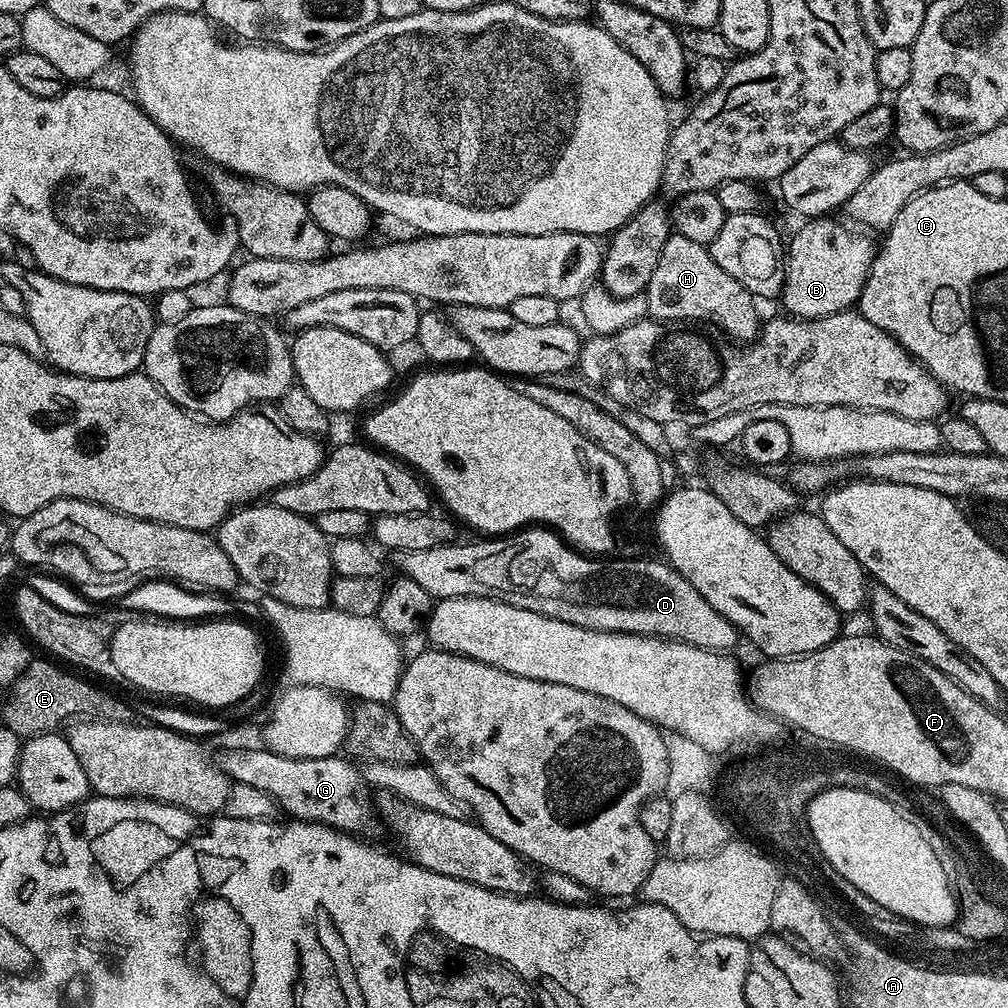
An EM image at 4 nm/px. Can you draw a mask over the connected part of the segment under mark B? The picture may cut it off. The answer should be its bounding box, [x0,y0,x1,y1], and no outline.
[782,218,877,320]

